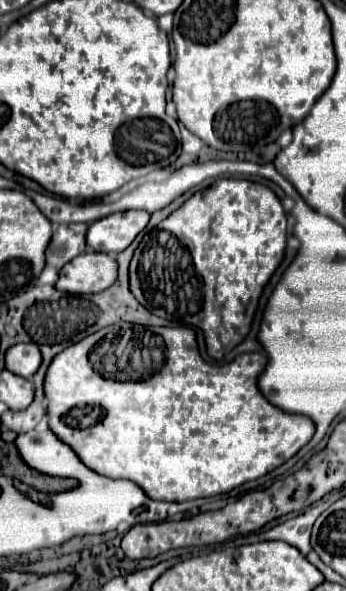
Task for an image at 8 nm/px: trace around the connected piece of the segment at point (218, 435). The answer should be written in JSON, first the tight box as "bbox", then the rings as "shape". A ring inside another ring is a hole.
{"bbox":[44,326,314,502],"shape":[[[132,326],[130,346],[124,350],[122,358],[114,358],[116,364],[106,364],[102,370],[94,370],[88,354],[102,338],[104,330],[82,338],[52,358],[44,378],[48,426],[76,452],[82,464],[102,476],[136,482],[152,500],[186,502],[224,494],[278,468],[308,444],[314,434],[310,418],[270,406],[260,394],[256,380],[266,366],[264,352],[240,354],[234,362],[221,365],[200,358],[192,328]]]}

